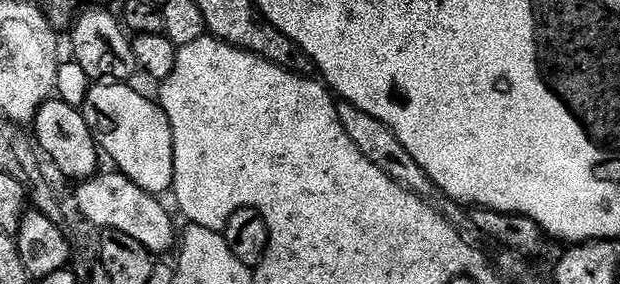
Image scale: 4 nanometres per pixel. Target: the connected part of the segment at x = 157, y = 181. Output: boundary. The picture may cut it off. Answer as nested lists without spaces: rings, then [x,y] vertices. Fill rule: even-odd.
[[[72,60],[62,61],[57,68],[56,97],[62,102],[81,108],[98,147],[114,162],[116,169],[126,174],[139,188],[154,196],[165,196],[173,189],[175,148],[171,124],[156,101],[132,90],[132,85],[120,82],[93,84]],[[89,86],[91,87],[89,90]],[[85,102],[85,106],[83,105]]]

